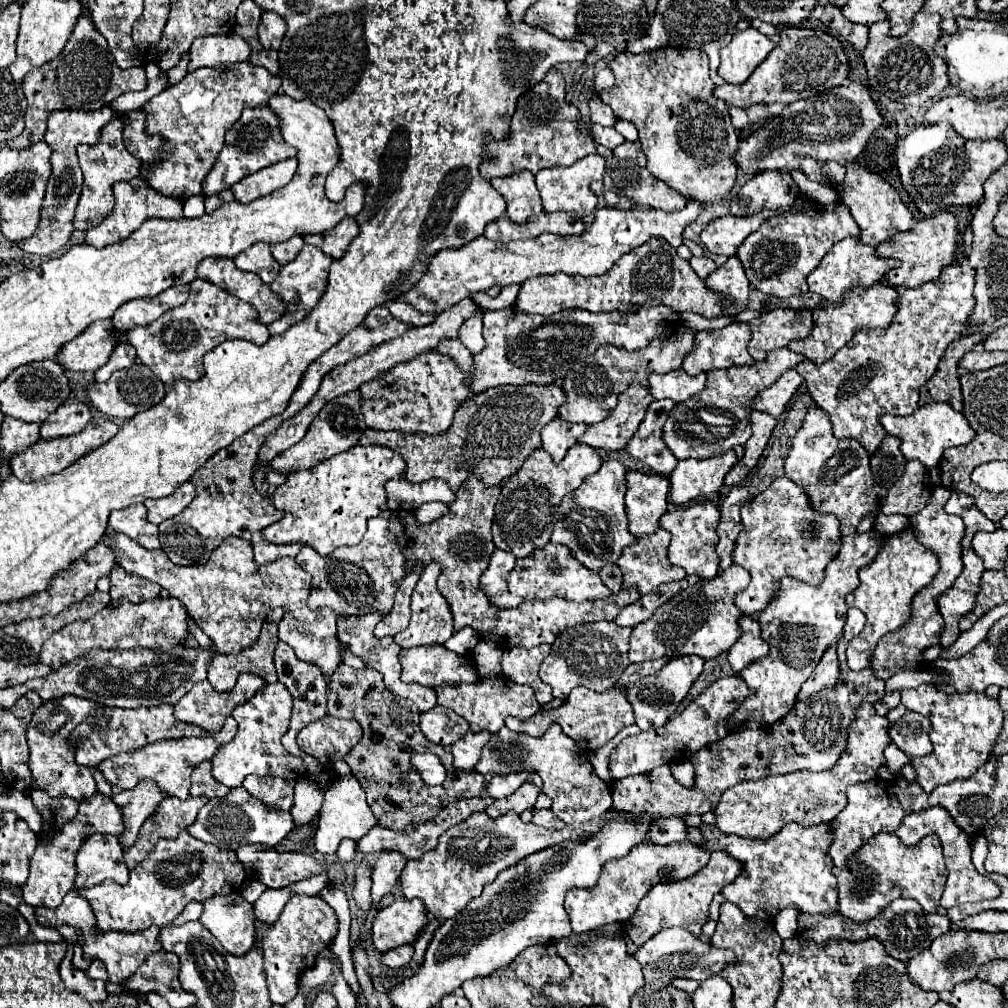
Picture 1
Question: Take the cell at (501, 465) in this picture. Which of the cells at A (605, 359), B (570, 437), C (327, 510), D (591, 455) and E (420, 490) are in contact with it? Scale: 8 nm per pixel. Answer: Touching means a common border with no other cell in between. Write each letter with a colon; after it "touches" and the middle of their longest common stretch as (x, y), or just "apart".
A: touches (565, 401)
B: touches (543, 428)
C: touches (391, 450)
D: touches (521, 466)
E: touches (431, 478)

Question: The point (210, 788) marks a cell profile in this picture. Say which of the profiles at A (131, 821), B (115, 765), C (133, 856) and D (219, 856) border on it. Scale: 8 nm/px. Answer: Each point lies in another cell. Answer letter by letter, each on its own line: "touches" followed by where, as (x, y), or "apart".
A: apart
B: touches (193, 771)
C: touches (199, 795)
D: apart

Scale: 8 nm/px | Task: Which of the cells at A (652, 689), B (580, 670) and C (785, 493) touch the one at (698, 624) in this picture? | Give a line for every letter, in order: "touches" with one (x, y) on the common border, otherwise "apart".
A: touches (687, 654)
B: touches (628, 646)
C: touches (743, 589)

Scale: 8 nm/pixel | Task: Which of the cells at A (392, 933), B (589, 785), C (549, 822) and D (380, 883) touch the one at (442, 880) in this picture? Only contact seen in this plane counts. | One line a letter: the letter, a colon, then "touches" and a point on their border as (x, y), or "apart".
A: touches (421, 900)
B: touches (584, 822)
C: touches (545, 827)
D: touches (401, 871)

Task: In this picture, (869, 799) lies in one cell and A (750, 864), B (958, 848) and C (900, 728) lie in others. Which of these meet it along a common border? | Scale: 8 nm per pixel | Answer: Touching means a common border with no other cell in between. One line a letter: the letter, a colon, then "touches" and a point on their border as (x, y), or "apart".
A: touches (829, 846)
B: touches (901, 823)
C: apart

